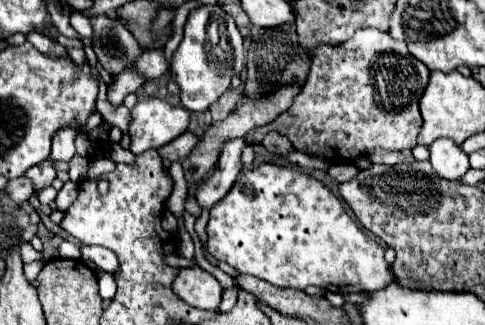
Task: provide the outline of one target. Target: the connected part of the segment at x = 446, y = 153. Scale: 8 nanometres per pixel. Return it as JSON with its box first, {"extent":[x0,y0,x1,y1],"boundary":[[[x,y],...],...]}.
{"extent":[431,139,469,181],"boundary":[[[439,139],[435,141],[431,147],[431,165],[433,169],[443,177],[443,179],[451,179],[457,181],[461,179],[467,171],[469,171],[469,155],[455,143],[451,143],[451,139]]]}

